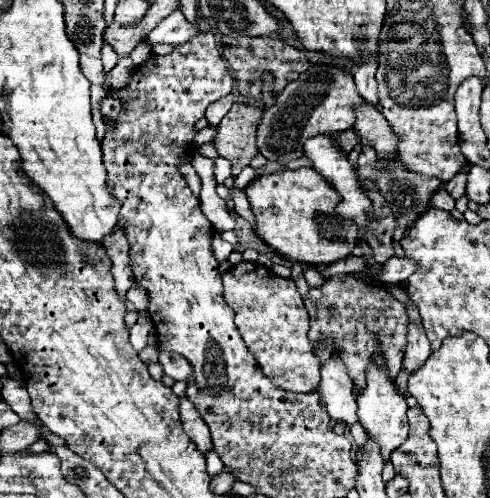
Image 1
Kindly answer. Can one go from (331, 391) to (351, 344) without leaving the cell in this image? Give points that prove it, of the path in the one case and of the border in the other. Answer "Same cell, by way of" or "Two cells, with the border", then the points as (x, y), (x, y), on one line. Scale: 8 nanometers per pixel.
Two cells, with the border (338, 349), (342, 351), (346, 372), (347, 375), (351, 378), (351, 383), (353, 383), (353, 387), (356, 394)

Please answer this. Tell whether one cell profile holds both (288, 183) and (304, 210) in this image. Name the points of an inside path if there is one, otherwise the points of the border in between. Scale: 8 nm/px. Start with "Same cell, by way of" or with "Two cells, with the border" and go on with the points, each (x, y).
Same cell, by way of (307, 203)

